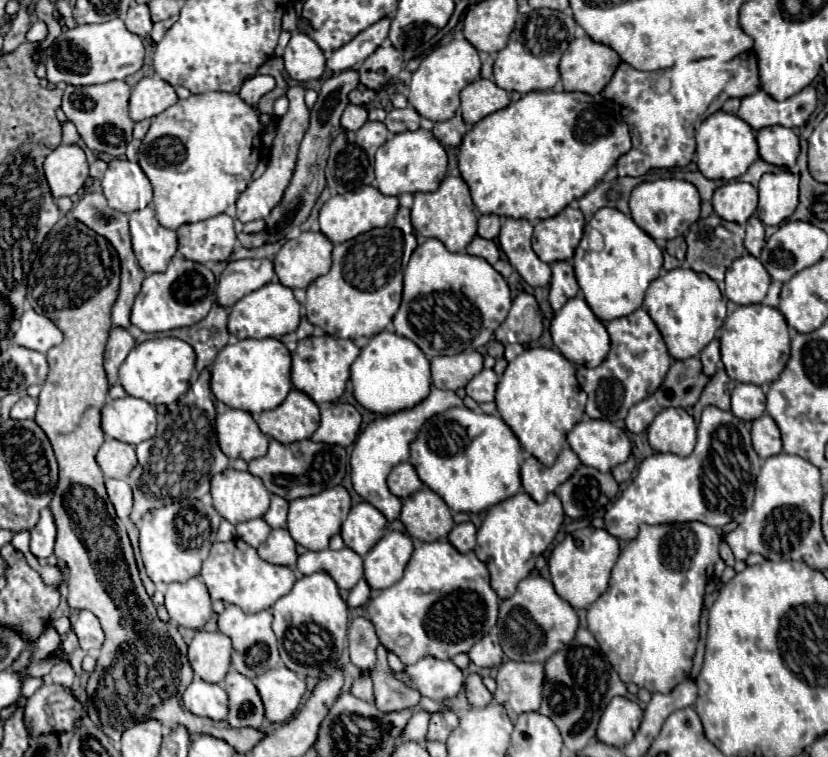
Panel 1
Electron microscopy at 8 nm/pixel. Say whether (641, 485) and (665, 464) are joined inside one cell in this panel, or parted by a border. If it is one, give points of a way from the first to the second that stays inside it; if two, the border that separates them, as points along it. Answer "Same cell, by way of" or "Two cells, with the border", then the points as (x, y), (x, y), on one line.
Same cell, by way of (650, 470)

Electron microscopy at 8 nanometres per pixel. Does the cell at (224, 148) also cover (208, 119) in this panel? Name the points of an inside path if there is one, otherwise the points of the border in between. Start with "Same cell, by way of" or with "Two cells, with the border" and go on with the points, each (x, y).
Same cell, by way of (219, 146)

